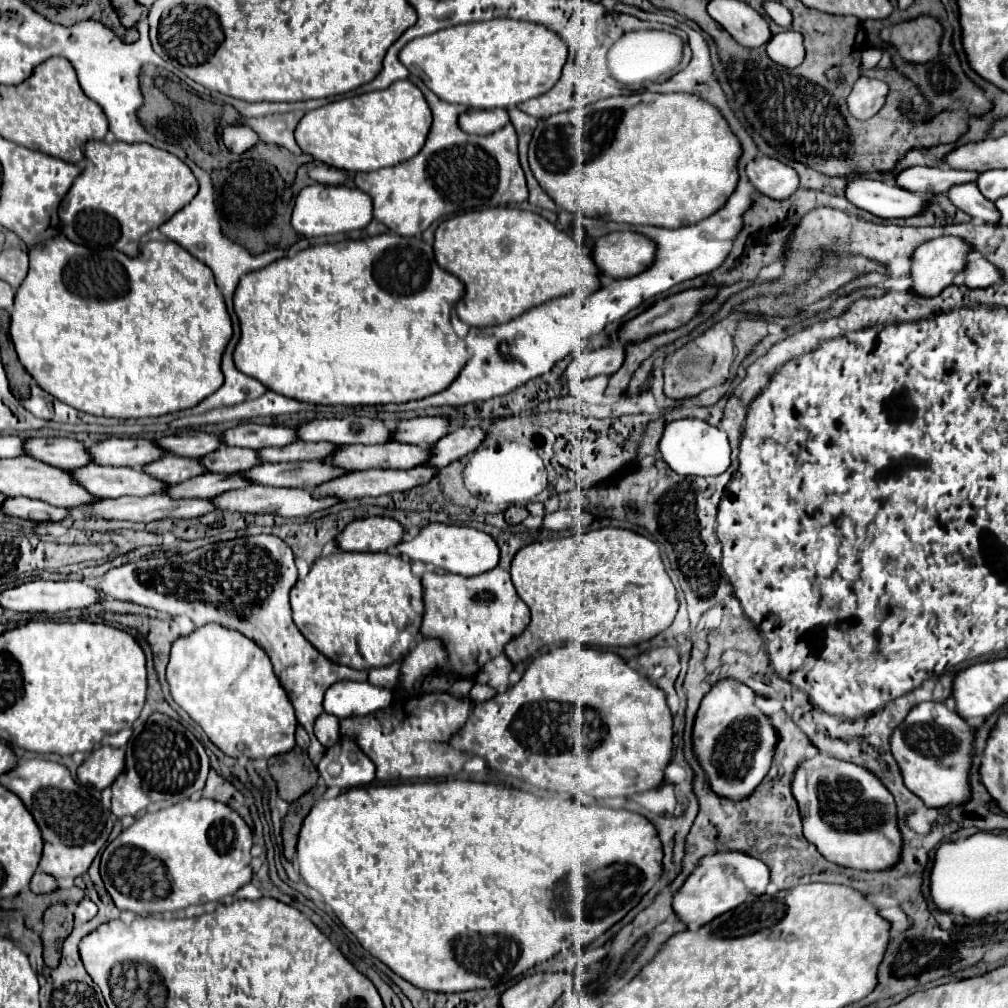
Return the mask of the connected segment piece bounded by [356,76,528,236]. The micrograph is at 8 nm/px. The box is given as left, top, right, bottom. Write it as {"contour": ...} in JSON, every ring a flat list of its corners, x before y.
{"contour":[[408,76,408,80,422,90,432,110,432,126,422,152,414,158,396,166,356,174,356,186,372,196,374,218,400,236,420,236,442,216,528,200,524,172,518,162,518,138,512,124,486,136,466,134,458,128,458,116,464,112,460,104,444,104,444,100,432,96,414,76]]}

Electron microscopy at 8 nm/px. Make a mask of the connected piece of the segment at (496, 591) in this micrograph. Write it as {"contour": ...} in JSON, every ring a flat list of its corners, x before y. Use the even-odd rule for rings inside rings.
{"contour":[[498,566,490,572,470,576,470,578,428,570,422,574,422,588,424,588,424,616,422,616,420,632,422,632,422,638,442,640,442,644,448,650,448,664,442,670,444,670,444,674,448,674,452,678,474,678,484,668,486,662,490,662,492,658,496,658,504,652,504,644,508,644,508,640,514,640,530,624,528,606,518,598,516,590,512,586,512,580,510,580,510,572,506,568],[484,590,490,590,494,594,492,602,474,600,474,596]]}

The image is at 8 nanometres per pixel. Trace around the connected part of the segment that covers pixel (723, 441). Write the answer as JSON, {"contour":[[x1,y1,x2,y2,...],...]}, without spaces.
{"contour":[[698,418,670,422,660,440,660,454,674,472,684,476,718,476,730,466,730,444,726,432]]}

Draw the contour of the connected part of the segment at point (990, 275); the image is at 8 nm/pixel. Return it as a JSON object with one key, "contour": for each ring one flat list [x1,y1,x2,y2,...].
{"contour":[[970,258,964,268,964,286,968,288,988,288,996,282,1002,282,1000,270,990,264,986,258]]}

